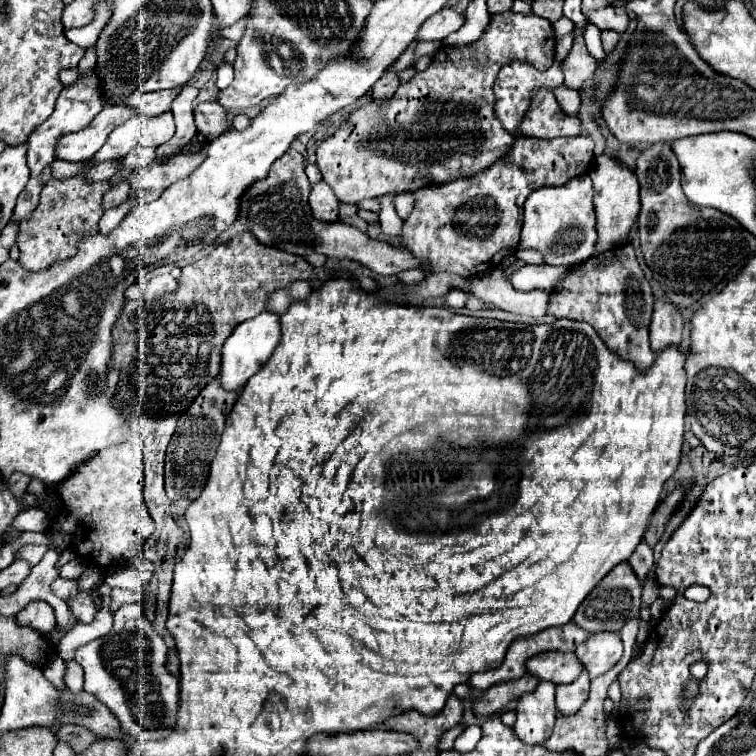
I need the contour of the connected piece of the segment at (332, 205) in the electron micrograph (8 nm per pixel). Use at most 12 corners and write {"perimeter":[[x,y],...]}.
{"perimeter":[[325,182],[311,186],[309,206],[317,220],[335,222],[339,200]]}

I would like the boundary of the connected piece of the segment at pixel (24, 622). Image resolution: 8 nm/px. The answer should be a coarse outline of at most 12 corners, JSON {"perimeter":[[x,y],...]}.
{"perimeter":[[29,602],[17,616],[19,626],[49,634],[55,626],[47,602]]}

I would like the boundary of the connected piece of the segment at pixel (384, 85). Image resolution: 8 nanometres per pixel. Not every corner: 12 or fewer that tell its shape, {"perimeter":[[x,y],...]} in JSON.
{"perimeter":[[385,72],[373,86],[373,100],[385,102],[399,88],[397,72]]}

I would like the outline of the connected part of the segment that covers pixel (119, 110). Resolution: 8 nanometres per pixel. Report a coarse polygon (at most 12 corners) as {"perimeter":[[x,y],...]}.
{"perimeter":[[121,104],[101,110],[87,128],[63,134],[55,158],[89,160],[111,130],[133,116]]}

